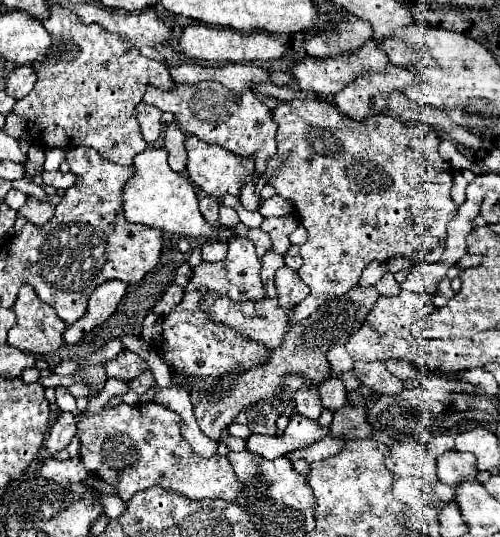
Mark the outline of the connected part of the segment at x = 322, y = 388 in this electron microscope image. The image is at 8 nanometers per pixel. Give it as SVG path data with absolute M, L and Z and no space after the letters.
M338 377L322 381L318 385L318 391L320 391L324 407L330 407L332 411L336 411L336 409L346 405L346 389L344 389L344 383Z

